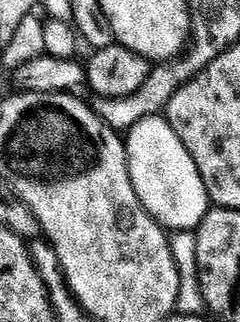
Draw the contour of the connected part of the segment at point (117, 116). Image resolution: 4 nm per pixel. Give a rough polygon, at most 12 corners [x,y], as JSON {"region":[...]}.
{"region":[[111,44],[86,64],[88,88],[118,93],[100,105],[119,132],[157,115],[169,102],[127,102],[146,82],[151,63]]}

